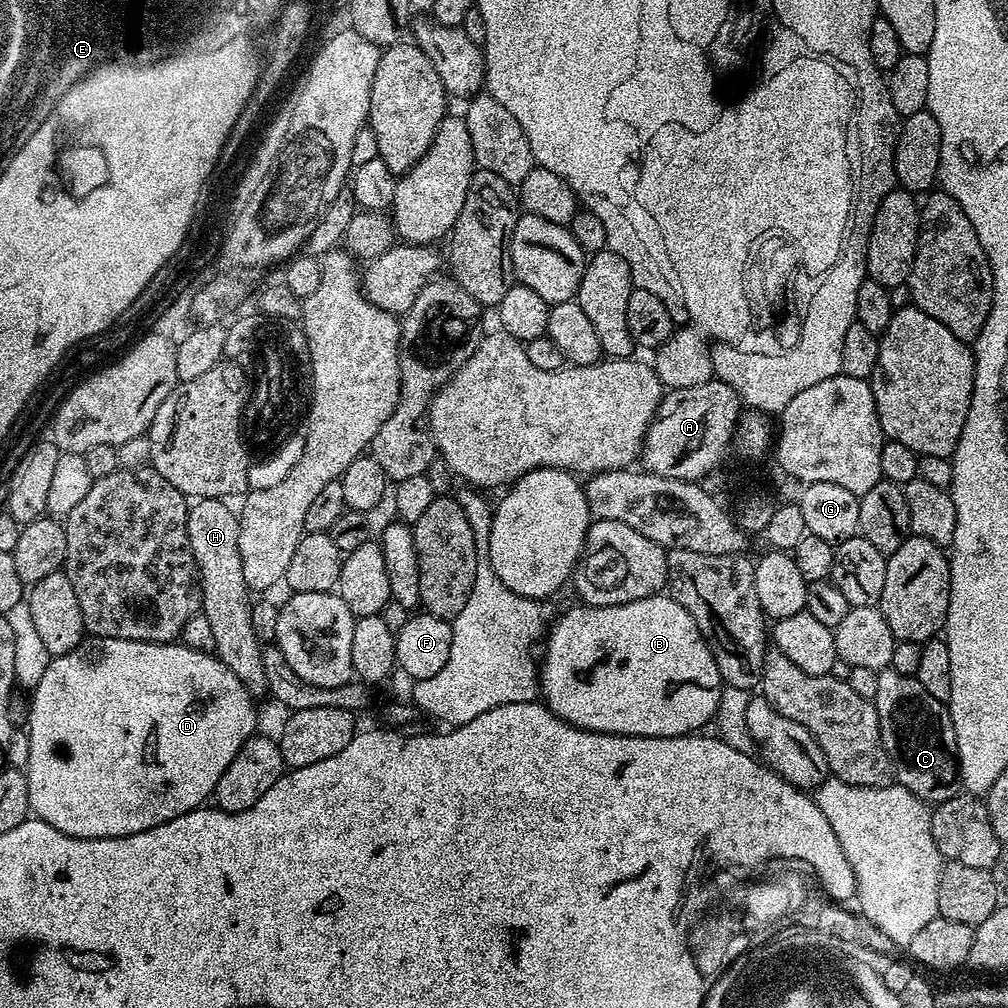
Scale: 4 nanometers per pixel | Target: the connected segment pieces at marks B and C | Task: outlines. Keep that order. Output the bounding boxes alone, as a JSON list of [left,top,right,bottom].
[[539,594,722,736],[874,666,960,806]]

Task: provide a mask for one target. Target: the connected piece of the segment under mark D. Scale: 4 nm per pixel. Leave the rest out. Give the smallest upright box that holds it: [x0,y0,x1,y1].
[28,636,257,840]

